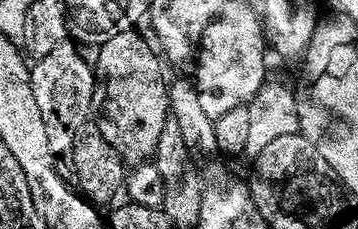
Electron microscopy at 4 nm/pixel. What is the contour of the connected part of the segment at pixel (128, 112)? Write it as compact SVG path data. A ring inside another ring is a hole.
M132 30L113 34L113 38L98 45L99 57L93 60L93 123L101 132L101 138L113 146L113 150L127 166L140 165L154 157L157 138L169 122L168 85L165 80L163 84L163 72L159 69L160 57L156 49L150 43L147 45L137 33Z

